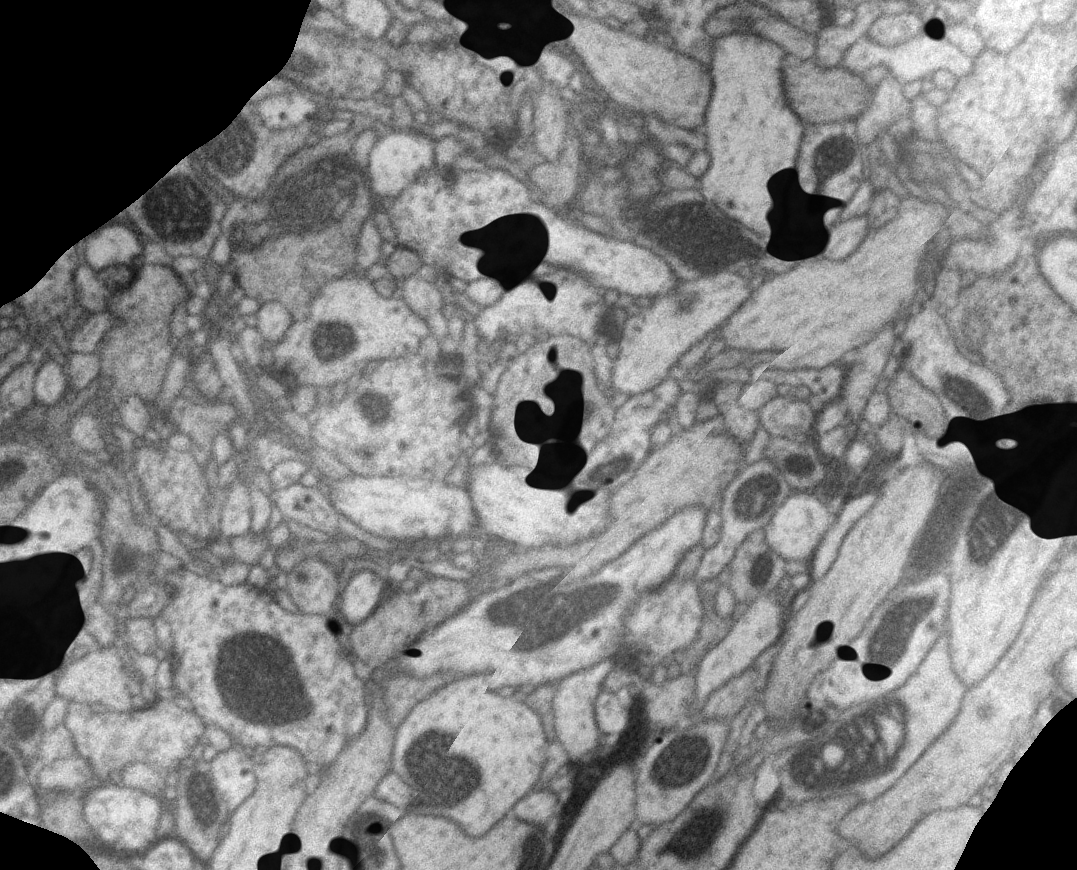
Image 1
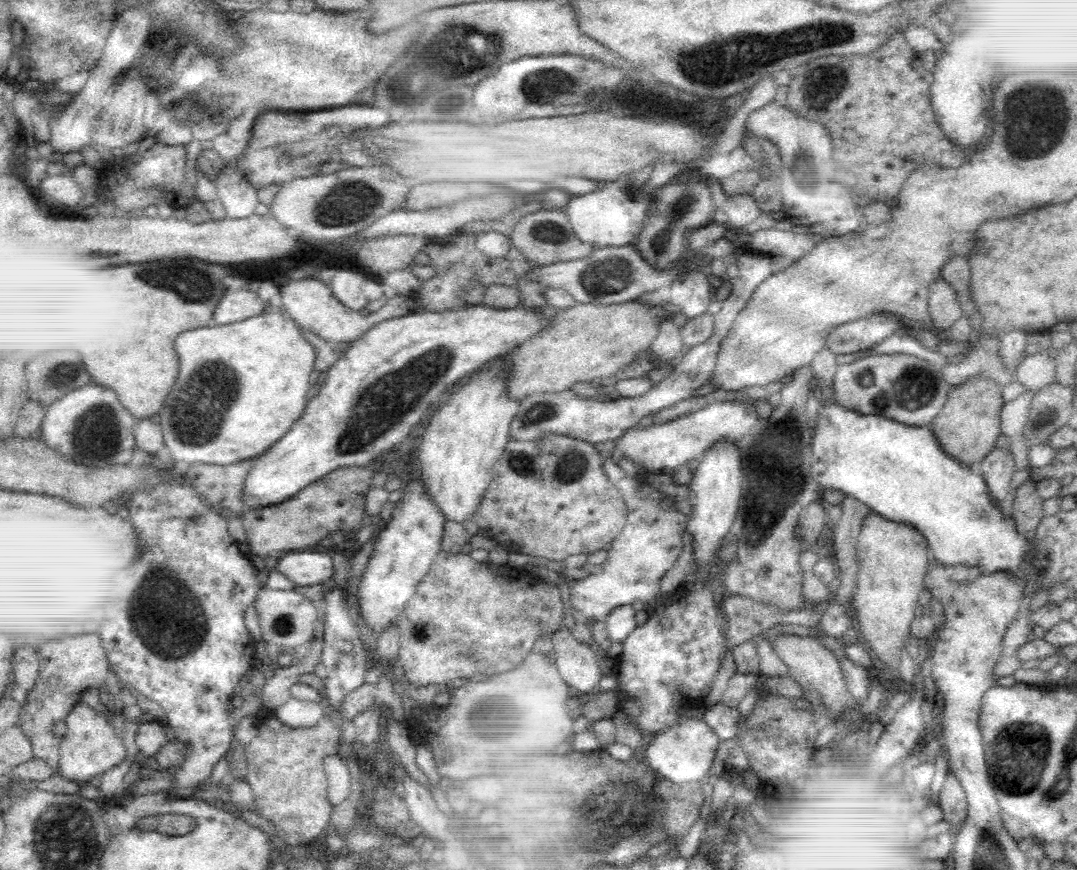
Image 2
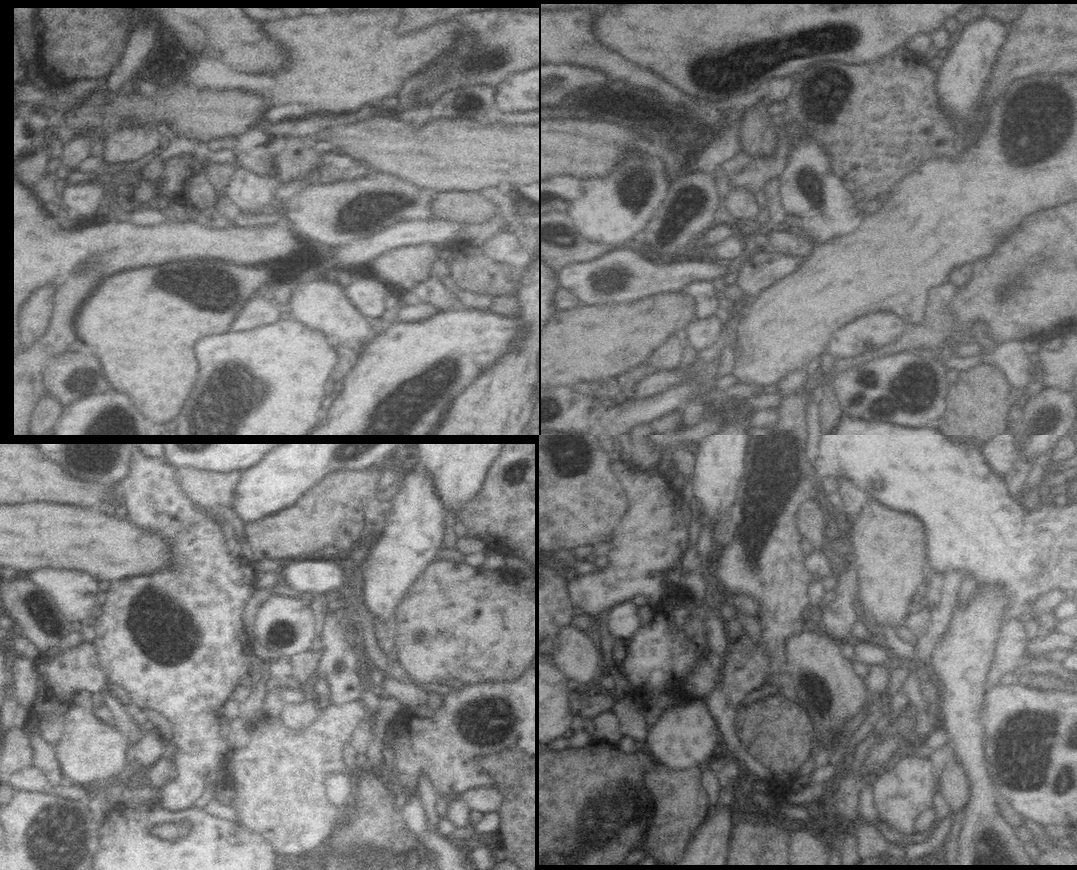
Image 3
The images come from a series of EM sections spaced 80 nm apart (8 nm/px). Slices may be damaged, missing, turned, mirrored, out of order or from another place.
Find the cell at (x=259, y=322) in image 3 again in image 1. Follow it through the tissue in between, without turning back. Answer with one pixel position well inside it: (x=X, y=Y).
(x=535, y=806)

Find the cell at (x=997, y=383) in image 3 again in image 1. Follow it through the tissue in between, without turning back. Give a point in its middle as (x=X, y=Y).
(x=819, y=94)

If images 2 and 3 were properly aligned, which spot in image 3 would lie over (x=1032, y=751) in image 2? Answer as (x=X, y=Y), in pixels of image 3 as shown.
(x=1032, y=746)

